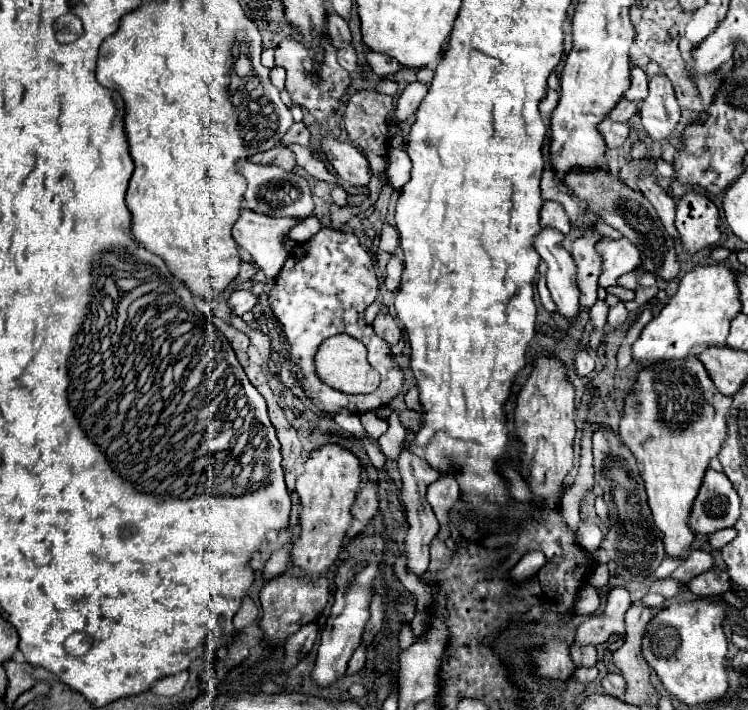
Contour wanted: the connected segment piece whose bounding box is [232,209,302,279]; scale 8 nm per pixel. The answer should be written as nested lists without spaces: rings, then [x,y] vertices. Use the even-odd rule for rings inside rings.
[[[244,209],[240,219],[236,221],[236,225],[232,227],[232,237],[242,249],[246,249],[252,255],[252,261],[254,261],[256,267],[262,269],[268,279],[274,279],[289,255],[284,248],[284,239],[290,233],[290,229],[294,225],[298,225],[300,221],[302,219],[288,219],[288,217],[274,219],[274,217],[266,217],[266,215],[260,215],[260,213],[252,213],[250,209]]]

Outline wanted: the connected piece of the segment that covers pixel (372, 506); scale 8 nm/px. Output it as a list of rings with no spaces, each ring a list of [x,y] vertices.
[[[366,483],[366,487],[362,491],[358,491],[350,513],[362,525],[368,525],[368,521],[376,515],[376,511],[378,511],[378,485]]]

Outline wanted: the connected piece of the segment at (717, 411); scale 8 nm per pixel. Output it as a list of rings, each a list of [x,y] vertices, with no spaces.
[[[698,357],[660,361],[654,369],[638,373],[634,397],[624,393],[620,437],[636,457],[644,479],[648,505],[656,527],[664,533],[664,549],[670,557],[686,557],[694,533],[688,525],[692,503],[702,485],[708,461],[718,455],[726,439],[726,419],[732,397],[722,395]]]

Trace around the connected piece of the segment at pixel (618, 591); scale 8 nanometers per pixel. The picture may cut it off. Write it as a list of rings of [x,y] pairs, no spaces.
[[[616,587],[610,591],[608,601],[598,615],[586,617],[576,629],[576,643],[590,645],[590,643],[604,643],[610,635],[624,637],[626,609],[630,607],[630,595],[624,587]]]

